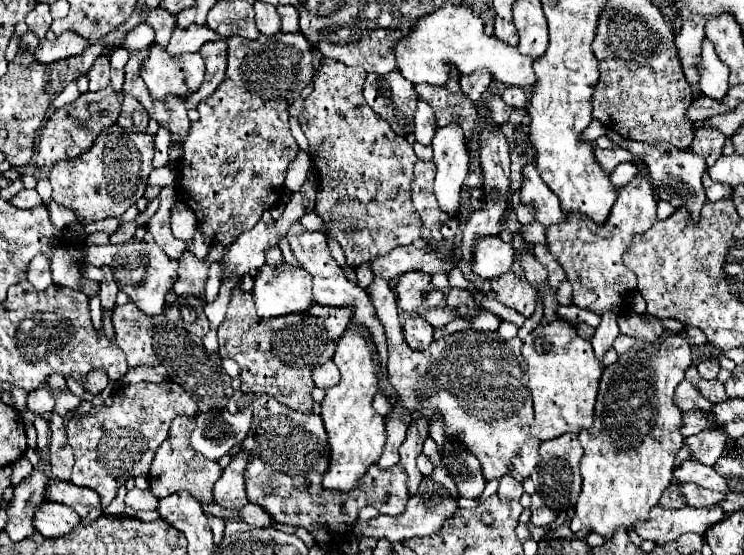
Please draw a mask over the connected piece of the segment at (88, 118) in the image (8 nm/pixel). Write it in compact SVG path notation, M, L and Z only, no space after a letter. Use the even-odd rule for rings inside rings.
M105 88L99 92L81 94L75 102L65 104L63 108L55 110L39 132L35 162L41 168L49 168L49 166L57 164L59 160L73 160L73 158L81 156L83 152L87 152L93 146L95 138L105 128L109 128L111 124L117 122L119 112L121 112L121 100L123 98L115 96L115 92L111 92L111 88Z

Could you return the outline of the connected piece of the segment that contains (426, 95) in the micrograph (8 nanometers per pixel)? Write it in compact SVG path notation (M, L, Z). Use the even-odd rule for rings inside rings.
M455 68L451 69L449 80L443 86L417 84L417 98L427 102L433 108L437 126L447 126L457 122L463 128L467 150L471 150L471 140L477 126L477 104L469 100L461 91L460 74Z

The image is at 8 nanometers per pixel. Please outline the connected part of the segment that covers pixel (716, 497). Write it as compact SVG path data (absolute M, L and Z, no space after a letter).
M675 482L675 484L677 484L679 494L683 496L687 506L711 506L711 504L717 504L725 498L725 494L721 494L721 492L701 488L691 482Z

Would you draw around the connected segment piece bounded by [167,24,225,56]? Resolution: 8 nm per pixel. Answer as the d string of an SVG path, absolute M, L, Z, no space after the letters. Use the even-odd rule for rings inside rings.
M191 24L189 28L175 28L171 42L167 46L167 52L171 56L179 56L183 52L199 52L199 48L207 42L215 42L215 40L225 40L225 36L215 34L209 26L197 26Z

